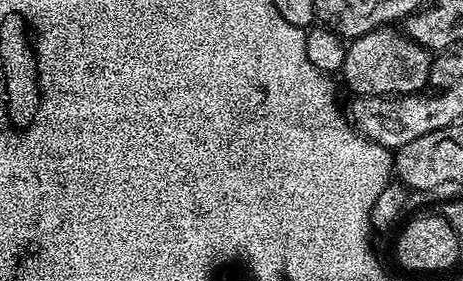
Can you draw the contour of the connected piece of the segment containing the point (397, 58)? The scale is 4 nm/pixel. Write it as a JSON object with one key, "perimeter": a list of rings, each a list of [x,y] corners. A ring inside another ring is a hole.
{"perimeter":[[[393,25],[382,26],[353,39],[345,47],[340,78],[354,89],[355,95],[384,96],[385,94],[416,94],[427,89],[430,81],[431,51],[406,37]]]}

